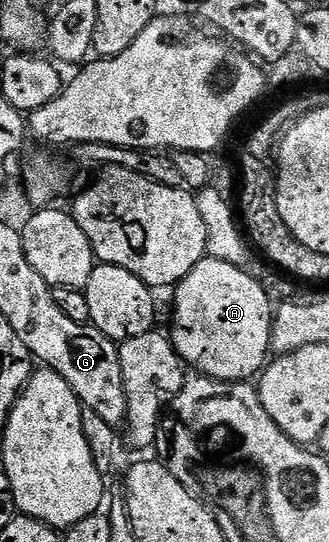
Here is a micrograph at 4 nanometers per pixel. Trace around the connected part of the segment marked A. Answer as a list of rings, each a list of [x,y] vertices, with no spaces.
[[[205,258],[198,262],[198,266],[194,266],[194,270],[190,270],[190,274],[186,274],[184,280],[175,285],[176,309],[172,312],[170,339],[185,365],[201,376],[209,376],[215,380],[248,382],[265,367],[269,359],[274,303],[268,297],[267,290],[250,273],[244,271],[248,270],[241,265]]]

